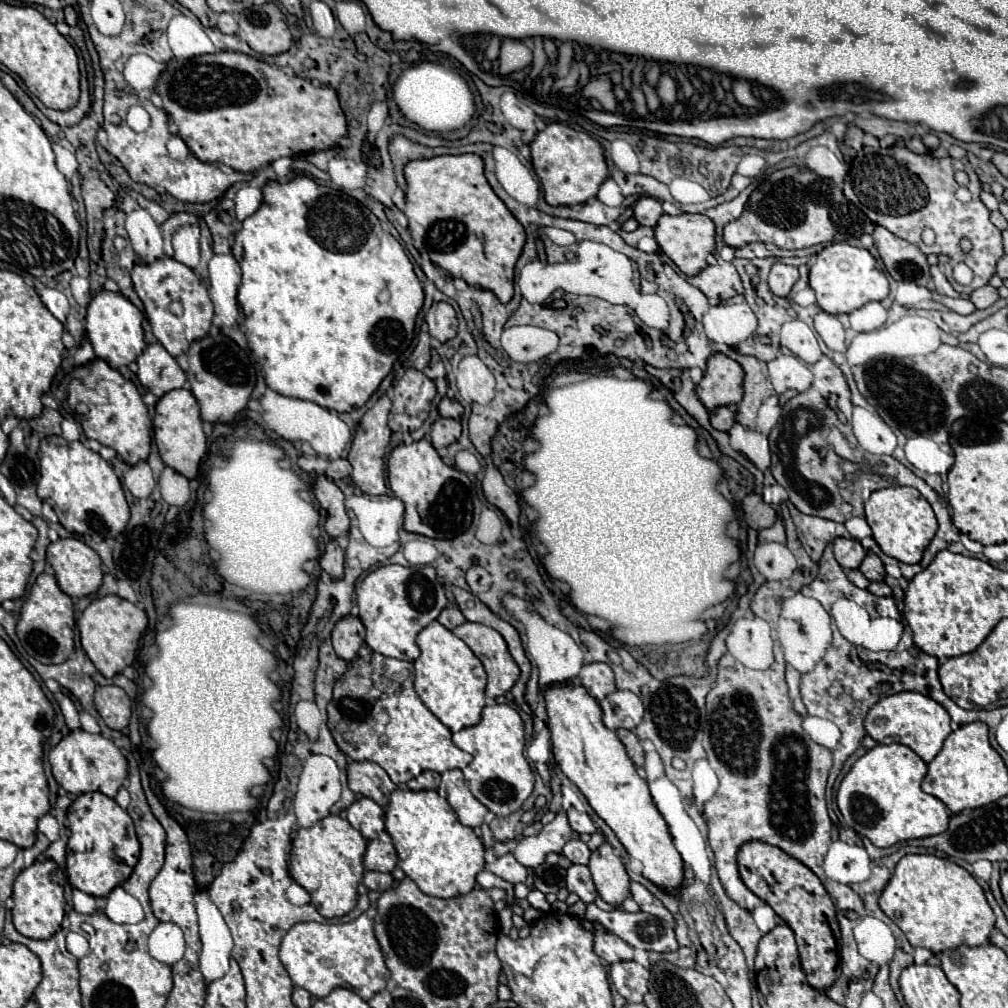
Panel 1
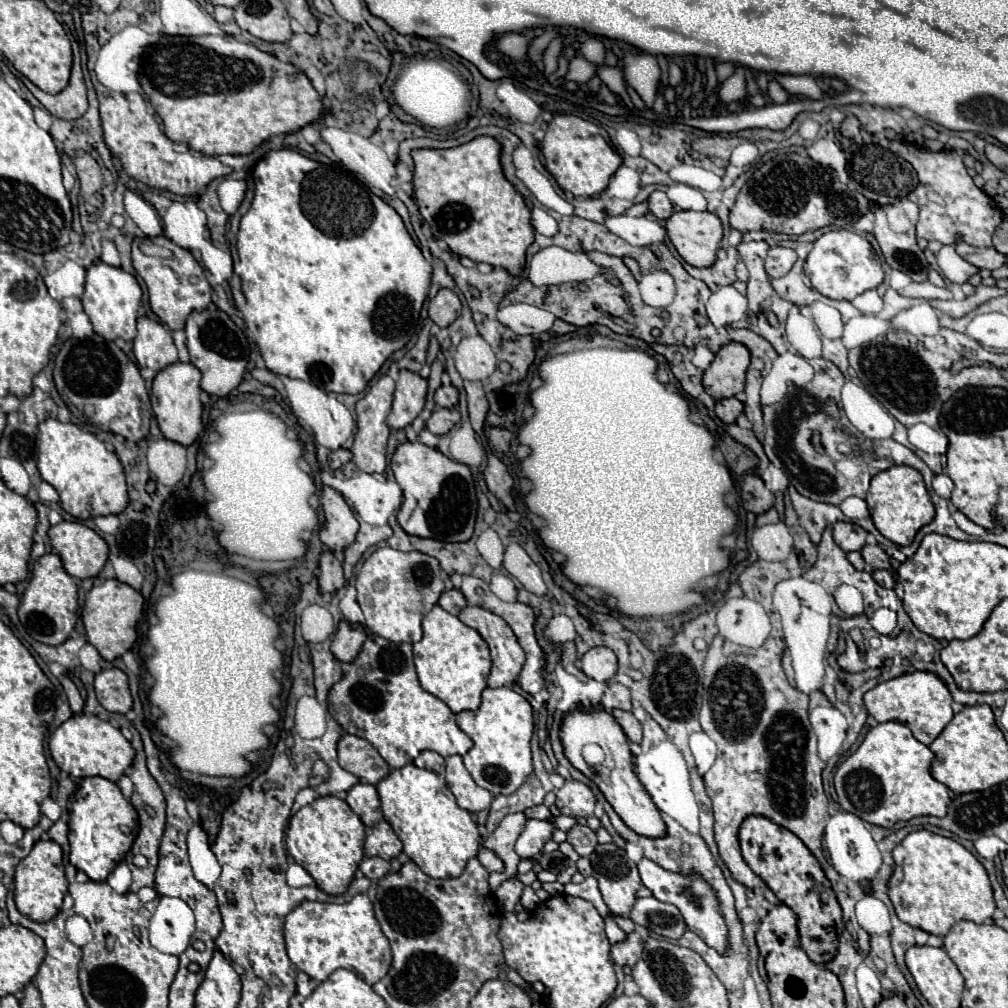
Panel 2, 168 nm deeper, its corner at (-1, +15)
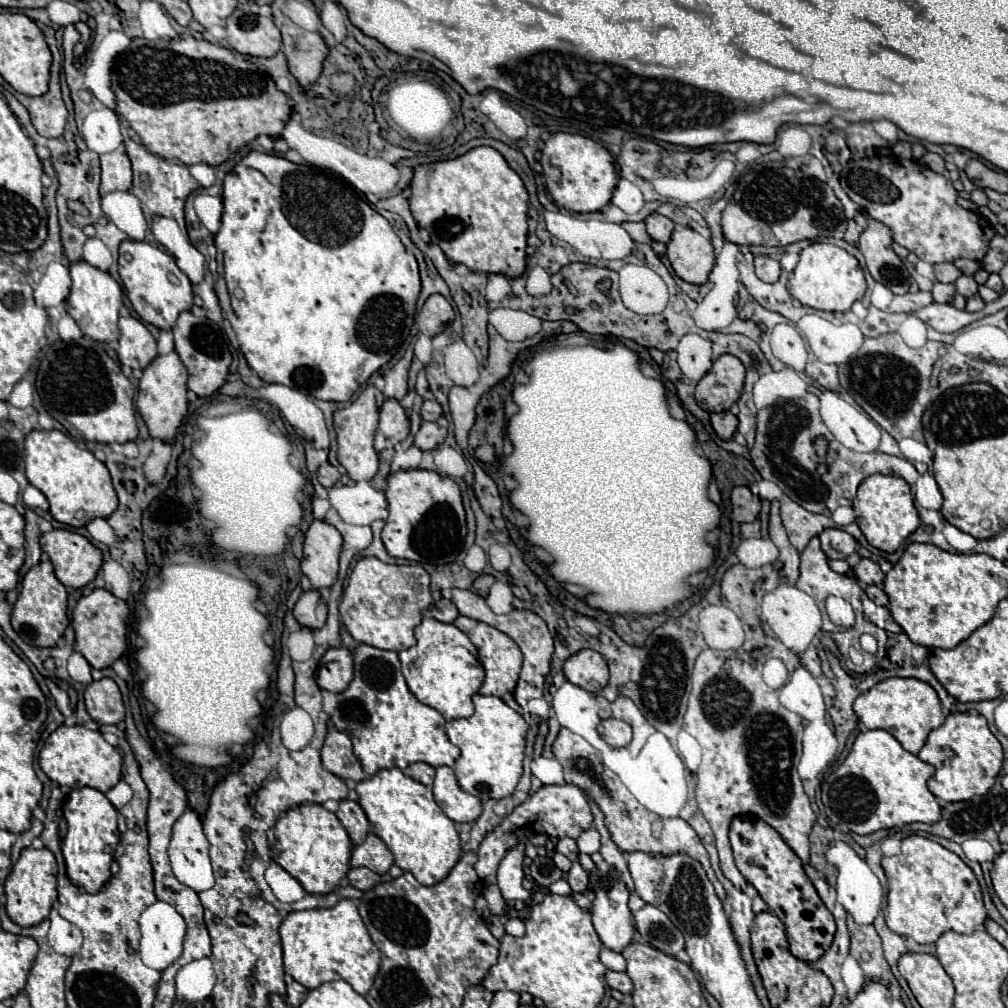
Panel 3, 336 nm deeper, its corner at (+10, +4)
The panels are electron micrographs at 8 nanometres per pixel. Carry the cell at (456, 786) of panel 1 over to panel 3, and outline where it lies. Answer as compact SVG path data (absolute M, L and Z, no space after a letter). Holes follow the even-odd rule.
M437 767L433 795L443 813L455 823L469 823L481 815L481 801L459 787L451 767Z

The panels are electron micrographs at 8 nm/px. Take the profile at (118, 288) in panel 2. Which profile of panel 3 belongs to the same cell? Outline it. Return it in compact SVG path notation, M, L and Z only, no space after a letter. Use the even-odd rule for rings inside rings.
M73 263L69 269L71 275L71 293L69 293L69 307L67 313L75 319L81 333L85 337L91 337L93 341L113 343L119 339L119 309L123 307L123 291L119 283L109 275L99 271L97 267L91 267L89 263Z

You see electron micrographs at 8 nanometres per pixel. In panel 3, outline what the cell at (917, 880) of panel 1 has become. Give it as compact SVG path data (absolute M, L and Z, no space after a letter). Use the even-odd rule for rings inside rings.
M911 835L901 841L901 853L881 861L889 895L885 921L891 931L913 937L917 943L935 943L943 931L973 933L983 927L987 911L973 871L949 849L939 843Z

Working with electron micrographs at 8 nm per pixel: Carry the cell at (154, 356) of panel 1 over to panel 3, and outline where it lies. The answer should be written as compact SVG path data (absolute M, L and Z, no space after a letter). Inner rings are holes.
M121 317L119 319L121 337L117 357L121 365L131 369L145 369L157 357L157 343L147 327L135 317Z

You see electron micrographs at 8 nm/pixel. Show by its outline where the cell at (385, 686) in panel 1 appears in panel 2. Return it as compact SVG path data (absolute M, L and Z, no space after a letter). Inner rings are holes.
M370 634L358 658L350 664L348 674L332 686L328 696L328 712L342 726L342 730L366 738L378 750L378 754L388 762L390 768L402 768L404 764L414 762L414 758L422 750L434 750L446 758L452 754L464 756L472 748L472 740L458 728L454 720L454 712L440 698L432 696L420 686L412 658L414 654L410 644L396 644L376 634Z

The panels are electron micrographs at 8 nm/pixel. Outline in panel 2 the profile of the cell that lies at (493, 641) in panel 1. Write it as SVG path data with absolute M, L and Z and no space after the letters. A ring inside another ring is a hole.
M466 606L458 614L458 618L478 630L490 646L492 672L488 678L488 686L498 688L514 684L524 666L524 650L518 644L512 628L500 616L480 606Z

